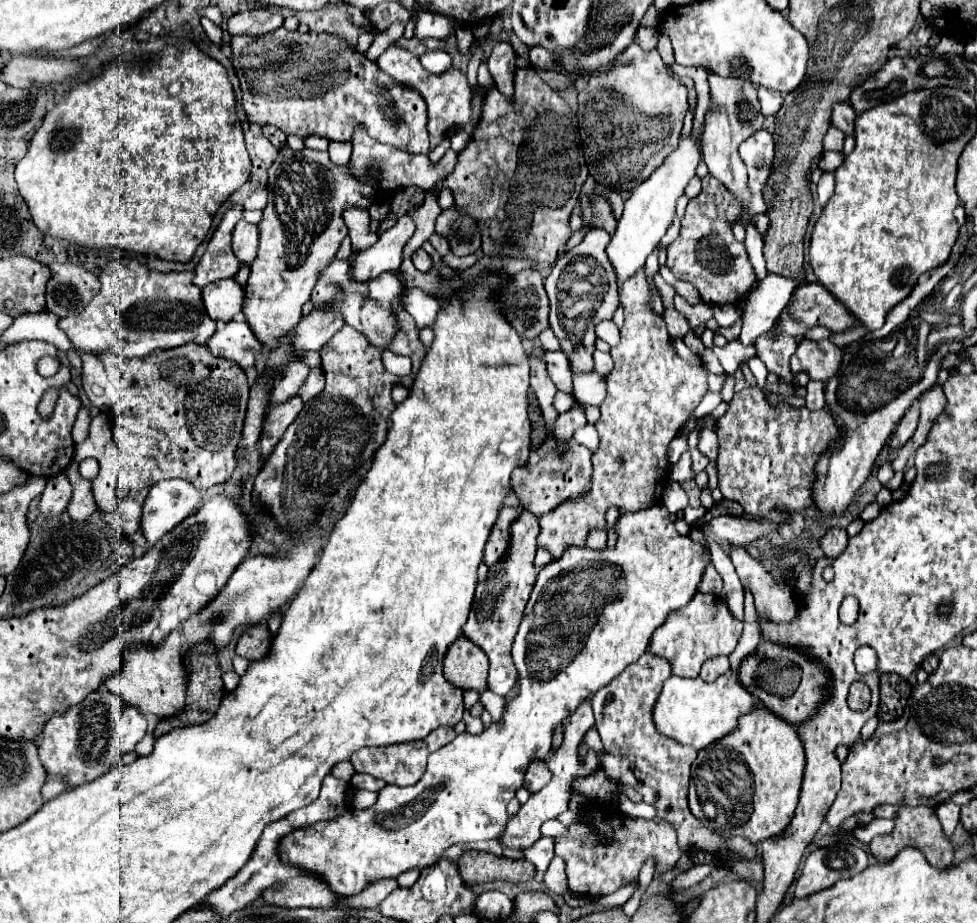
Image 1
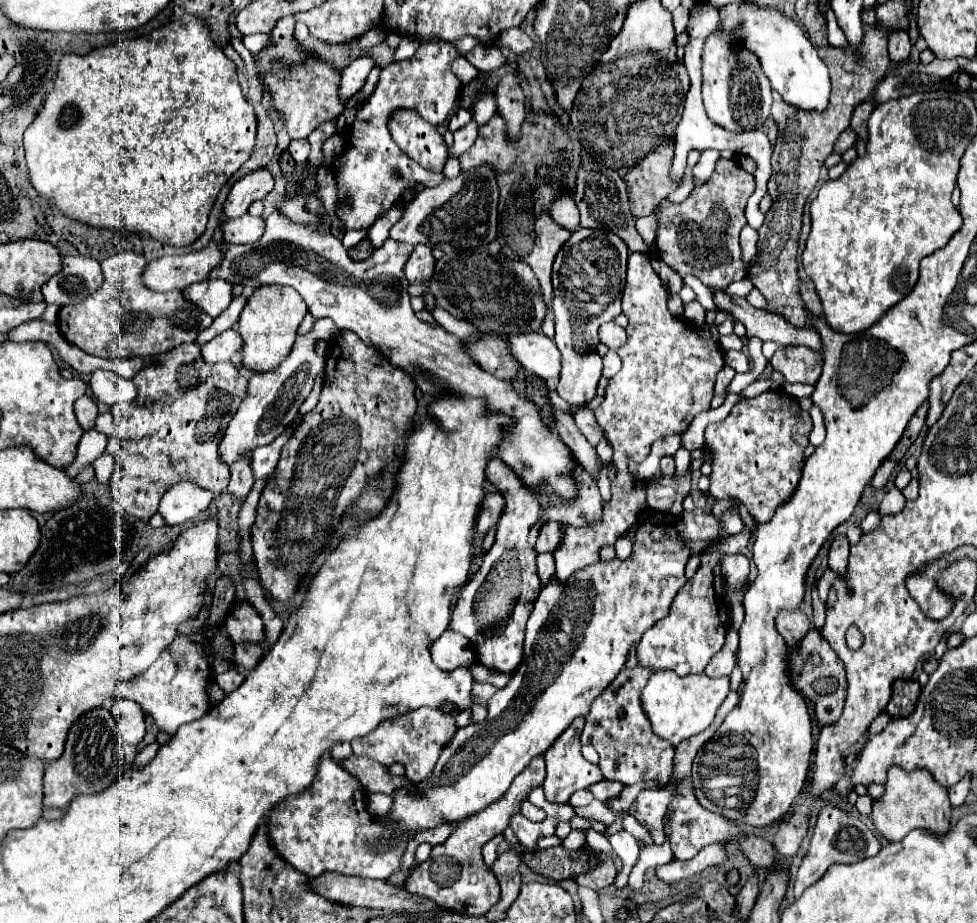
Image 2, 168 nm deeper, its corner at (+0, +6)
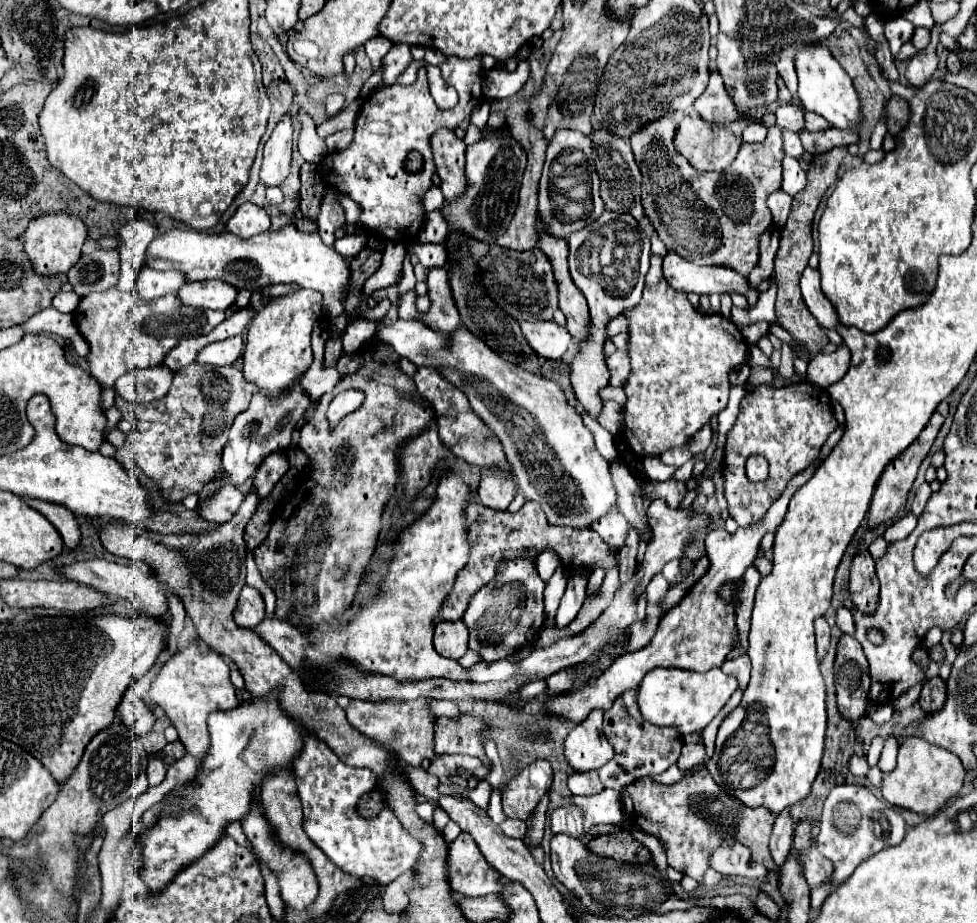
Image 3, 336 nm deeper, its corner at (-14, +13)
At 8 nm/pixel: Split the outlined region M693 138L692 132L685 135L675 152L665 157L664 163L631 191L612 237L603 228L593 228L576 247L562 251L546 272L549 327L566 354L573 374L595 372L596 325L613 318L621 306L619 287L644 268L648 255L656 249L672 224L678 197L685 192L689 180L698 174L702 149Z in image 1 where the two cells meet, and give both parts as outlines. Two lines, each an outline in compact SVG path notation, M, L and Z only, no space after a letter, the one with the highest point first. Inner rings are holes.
M692 132L685 135L682 141L679 141L675 152L665 157L664 163L642 184L637 185L626 200L622 217L618 219L616 231L606 248L608 259L616 271L619 286L644 268L648 255L656 249L672 224L678 197L685 192L689 180L698 174L702 149L693 138Z
M603 228L588 231L580 244L560 253L546 272L545 290L549 299L549 323L560 349L568 358L573 374L595 372L595 327L600 321L611 320L621 306L616 271L608 259L606 248L611 237Z

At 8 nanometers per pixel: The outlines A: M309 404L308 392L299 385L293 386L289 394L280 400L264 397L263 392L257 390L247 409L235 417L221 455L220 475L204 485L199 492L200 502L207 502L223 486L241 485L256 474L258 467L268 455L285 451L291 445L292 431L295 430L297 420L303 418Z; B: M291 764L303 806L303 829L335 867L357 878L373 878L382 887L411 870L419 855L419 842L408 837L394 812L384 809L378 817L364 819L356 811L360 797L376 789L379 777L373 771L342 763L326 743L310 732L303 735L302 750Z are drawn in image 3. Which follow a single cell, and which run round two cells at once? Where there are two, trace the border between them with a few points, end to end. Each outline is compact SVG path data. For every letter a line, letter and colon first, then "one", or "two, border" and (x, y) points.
A: one
B: one

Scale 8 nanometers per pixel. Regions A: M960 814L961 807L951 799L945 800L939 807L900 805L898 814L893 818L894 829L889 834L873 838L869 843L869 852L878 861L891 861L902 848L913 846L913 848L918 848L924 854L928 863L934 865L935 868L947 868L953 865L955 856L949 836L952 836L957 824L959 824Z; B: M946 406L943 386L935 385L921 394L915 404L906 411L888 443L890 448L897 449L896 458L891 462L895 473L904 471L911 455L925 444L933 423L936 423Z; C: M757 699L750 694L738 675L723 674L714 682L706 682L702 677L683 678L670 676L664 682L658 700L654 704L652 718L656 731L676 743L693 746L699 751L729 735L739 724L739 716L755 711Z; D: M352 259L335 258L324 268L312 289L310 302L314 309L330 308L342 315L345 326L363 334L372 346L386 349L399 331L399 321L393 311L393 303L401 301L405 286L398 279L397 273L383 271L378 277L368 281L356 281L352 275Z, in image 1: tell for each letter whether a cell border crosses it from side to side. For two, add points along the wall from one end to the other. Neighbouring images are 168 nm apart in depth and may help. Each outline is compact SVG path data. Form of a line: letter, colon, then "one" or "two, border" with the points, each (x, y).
A: two, border (935, 807), (942, 831), (948, 837)
B: two, border (917, 402), (919, 410), (917, 426), (907, 442), (897, 449)
C: one
D: one

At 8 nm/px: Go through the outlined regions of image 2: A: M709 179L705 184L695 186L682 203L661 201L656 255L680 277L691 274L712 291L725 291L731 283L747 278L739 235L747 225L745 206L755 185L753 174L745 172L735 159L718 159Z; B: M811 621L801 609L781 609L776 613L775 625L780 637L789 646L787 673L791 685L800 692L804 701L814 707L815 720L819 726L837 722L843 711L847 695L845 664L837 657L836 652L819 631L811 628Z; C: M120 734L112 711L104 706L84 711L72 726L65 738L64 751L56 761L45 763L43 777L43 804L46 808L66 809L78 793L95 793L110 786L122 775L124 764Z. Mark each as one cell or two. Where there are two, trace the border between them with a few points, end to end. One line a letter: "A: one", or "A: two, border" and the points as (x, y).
A: one
B: two, border (810, 627), (799, 641), (789, 649)
C: one

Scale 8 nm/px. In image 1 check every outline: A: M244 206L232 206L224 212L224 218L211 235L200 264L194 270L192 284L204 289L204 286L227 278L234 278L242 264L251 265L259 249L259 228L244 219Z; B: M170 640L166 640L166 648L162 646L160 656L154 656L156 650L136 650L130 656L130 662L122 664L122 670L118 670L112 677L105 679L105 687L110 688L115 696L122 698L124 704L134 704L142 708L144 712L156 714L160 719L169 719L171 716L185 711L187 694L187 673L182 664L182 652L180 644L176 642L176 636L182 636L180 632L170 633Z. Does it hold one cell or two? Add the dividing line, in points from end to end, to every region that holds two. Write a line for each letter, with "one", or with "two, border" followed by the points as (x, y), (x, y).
A: two, border (243, 219), (234, 226), (230, 236), (233, 254), (242, 263)
B: one

